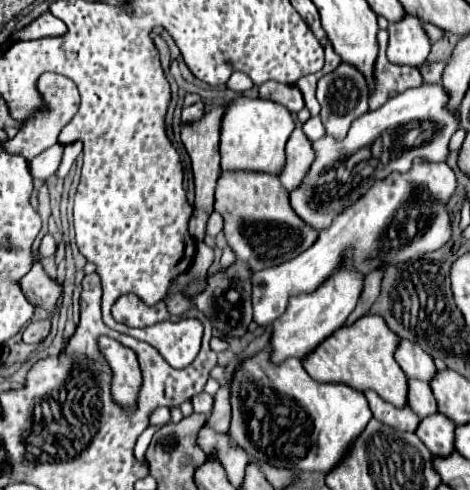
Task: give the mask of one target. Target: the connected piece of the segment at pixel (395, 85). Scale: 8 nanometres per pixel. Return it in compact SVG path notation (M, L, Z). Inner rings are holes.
M378 32L378 58L374 64L374 90L370 96L370 110L380 108L388 100L388 92L404 92L408 88L416 88L422 84L422 76L418 68L398 66L386 58L388 32Z

